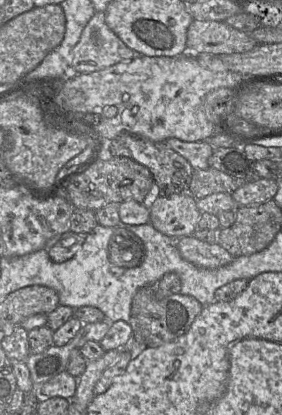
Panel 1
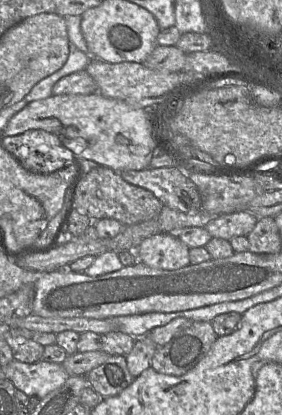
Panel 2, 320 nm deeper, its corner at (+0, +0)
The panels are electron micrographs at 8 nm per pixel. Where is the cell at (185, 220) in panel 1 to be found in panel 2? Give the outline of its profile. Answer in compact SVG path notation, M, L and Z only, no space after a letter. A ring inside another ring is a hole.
M158 233L138 246L141 263L162 270L177 270L190 264L190 249L172 233Z

